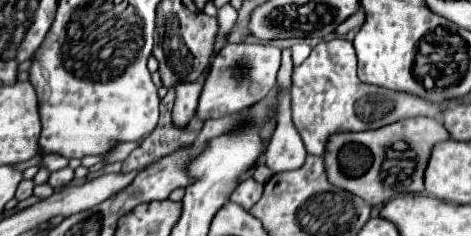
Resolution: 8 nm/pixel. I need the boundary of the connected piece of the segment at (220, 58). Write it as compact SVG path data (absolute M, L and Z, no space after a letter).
M226 43L210 61L210 67L204 73L204 87L196 107L196 117L200 121L206 121L248 109L274 89L278 67L280 67L278 47L256 43Z

